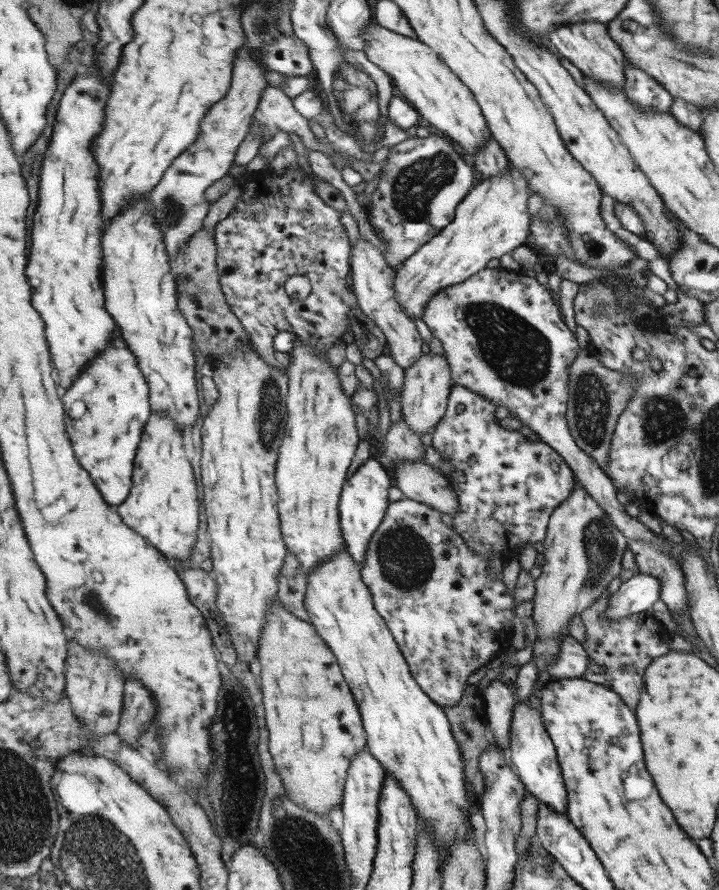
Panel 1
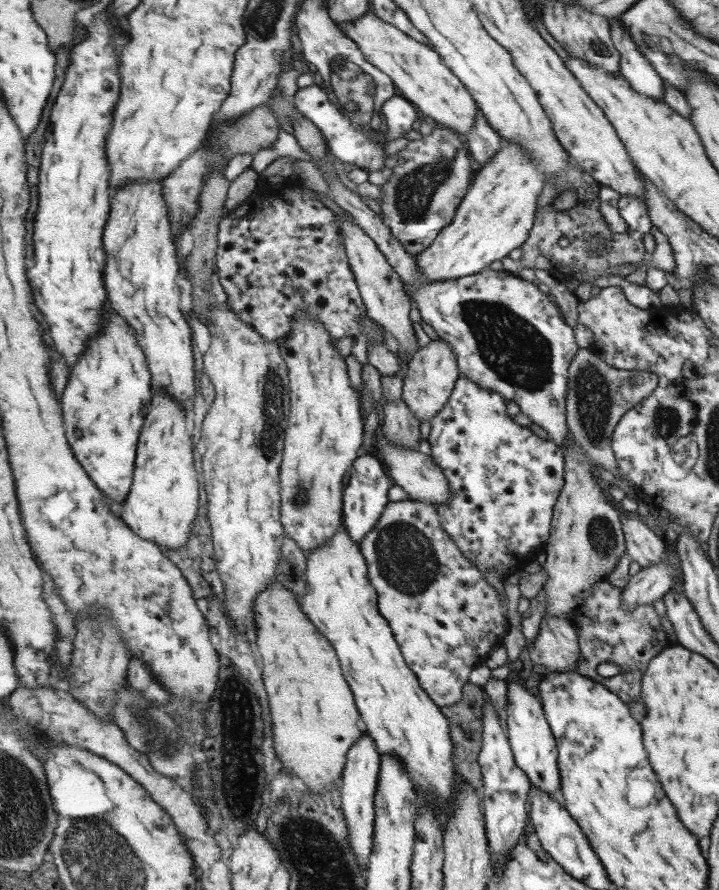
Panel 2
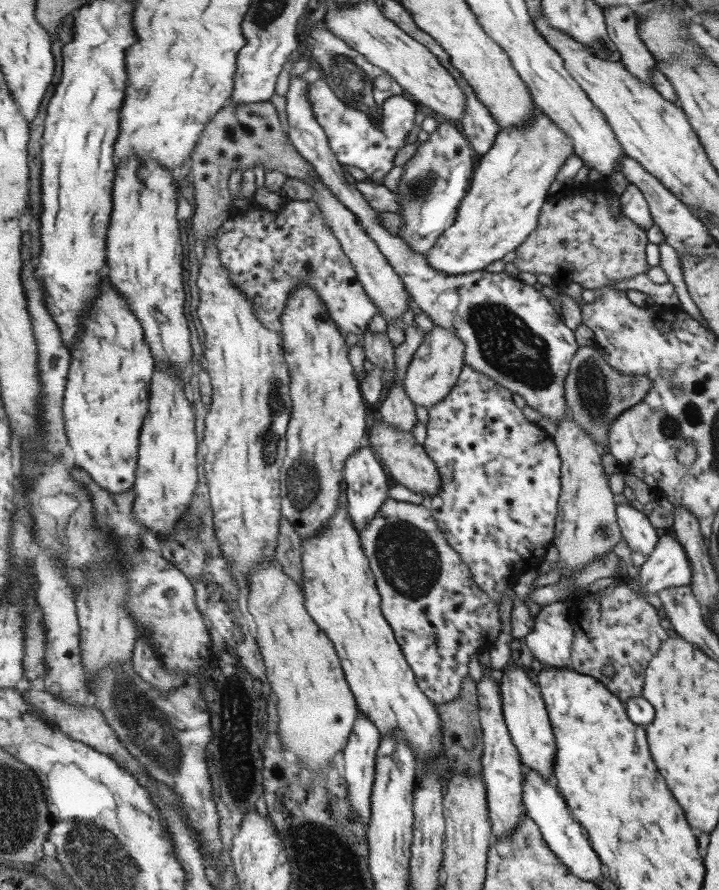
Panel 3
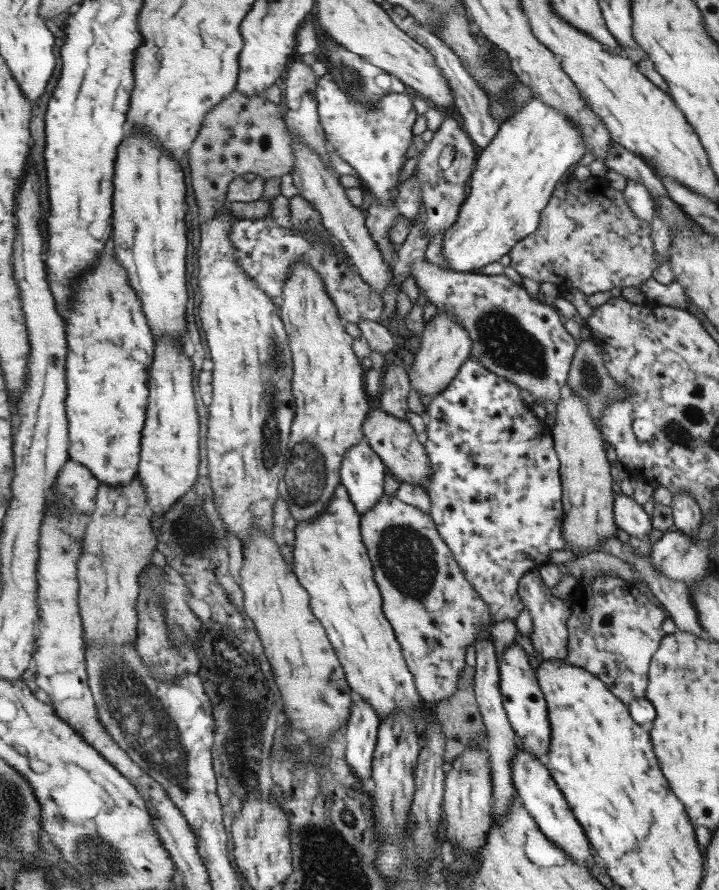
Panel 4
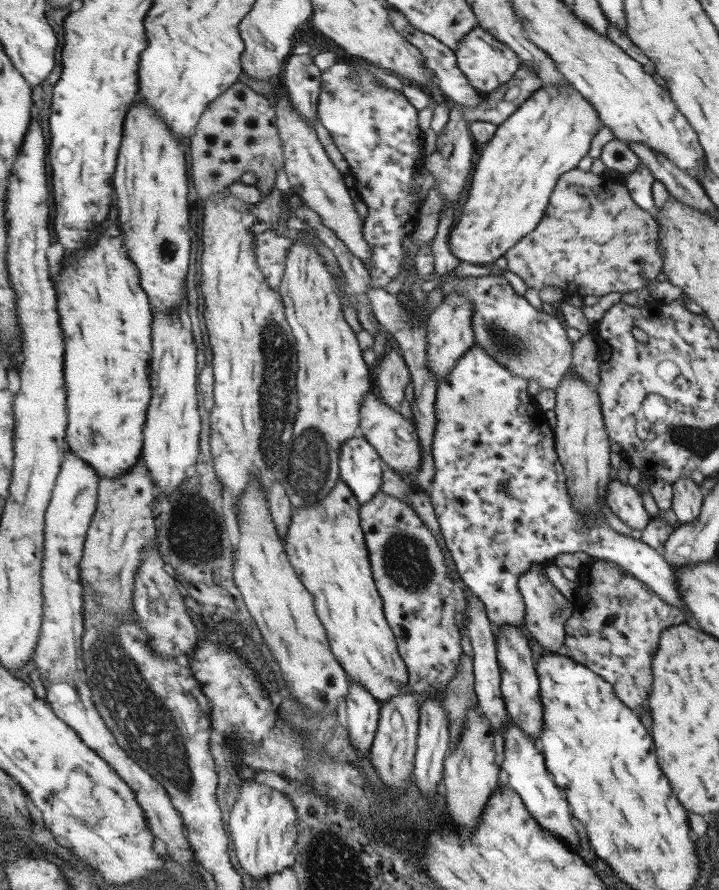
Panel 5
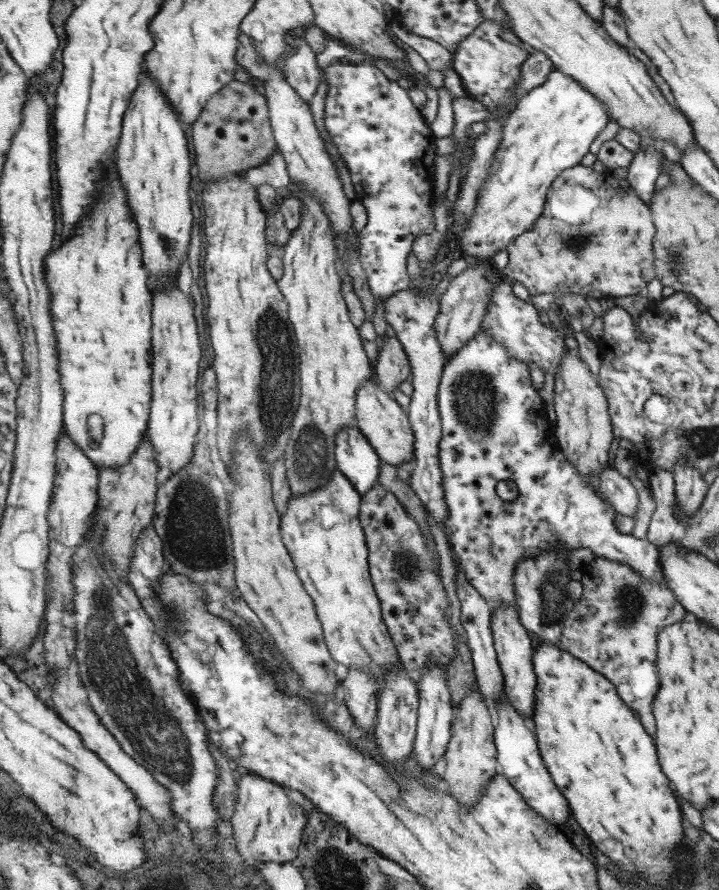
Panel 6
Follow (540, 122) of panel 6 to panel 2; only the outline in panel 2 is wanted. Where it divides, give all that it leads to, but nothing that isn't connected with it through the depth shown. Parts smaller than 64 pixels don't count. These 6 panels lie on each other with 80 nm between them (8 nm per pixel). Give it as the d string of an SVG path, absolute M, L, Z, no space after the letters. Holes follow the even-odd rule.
M503 138L500 153L496 154L491 162L479 167L476 181L464 196L464 201L460 204L452 224L444 228L428 249L416 256L422 278L430 280L430 282L465 278L480 273L483 269L487 269L491 262L503 260L513 250L522 248L532 233L533 225L536 224L536 214L539 210L537 204L539 204L539 196L543 192L543 184L547 180L544 170L538 166L536 158L532 158L532 154L524 146Z

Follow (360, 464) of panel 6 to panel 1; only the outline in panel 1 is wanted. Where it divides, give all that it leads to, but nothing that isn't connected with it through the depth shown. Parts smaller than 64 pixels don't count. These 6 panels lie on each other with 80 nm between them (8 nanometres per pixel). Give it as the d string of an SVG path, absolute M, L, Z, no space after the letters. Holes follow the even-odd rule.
M367 459L361 464L344 486L340 500L340 525L344 530L346 548L357 564L363 565L368 558L372 538L384 522L390 505L391 476L377 460Z

